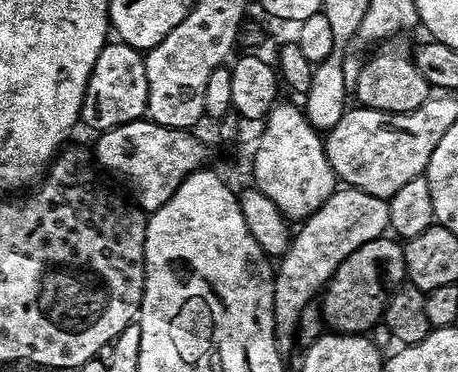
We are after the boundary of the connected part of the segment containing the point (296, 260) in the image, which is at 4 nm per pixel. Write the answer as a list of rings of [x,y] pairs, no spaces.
[[[341,186],[298,228],[301,229],[292,233],[289,249],[280,256],[273,277],[273,333],[277,336],[278,349],[285,354],[295,348],[303,310],[318,299],[343,258],[355,254],[363,242],[371,242],[390,231],[389,201],[358,188]]]

